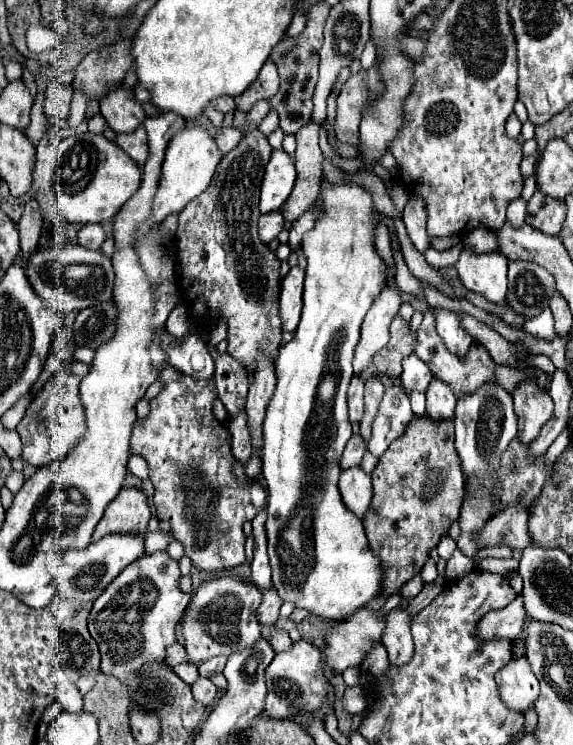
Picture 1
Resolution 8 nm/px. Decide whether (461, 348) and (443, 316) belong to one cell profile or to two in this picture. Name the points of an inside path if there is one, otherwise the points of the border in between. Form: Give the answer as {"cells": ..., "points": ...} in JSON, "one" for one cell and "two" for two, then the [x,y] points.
{"cells":"one","points":[[461,347]]}

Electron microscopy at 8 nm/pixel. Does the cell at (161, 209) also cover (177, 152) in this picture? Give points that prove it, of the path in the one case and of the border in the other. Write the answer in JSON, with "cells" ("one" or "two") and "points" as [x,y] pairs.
{"cells":"one","points":[[175,181]]}

